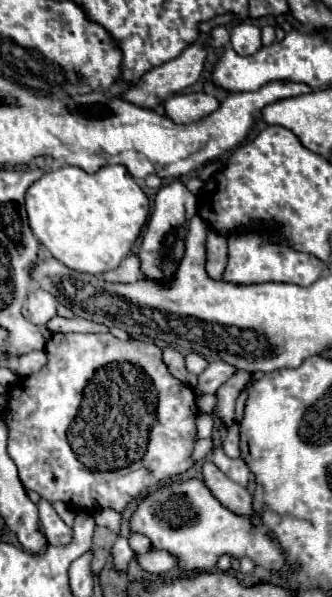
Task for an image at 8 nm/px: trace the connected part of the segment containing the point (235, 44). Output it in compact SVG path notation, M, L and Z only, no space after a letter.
M238 23L232 33L230 33L230 43L232 43L232 49L246 57L246 55L254 55L262 43L260 43L260 29L254 27L254 25L248 25L248 23Z

